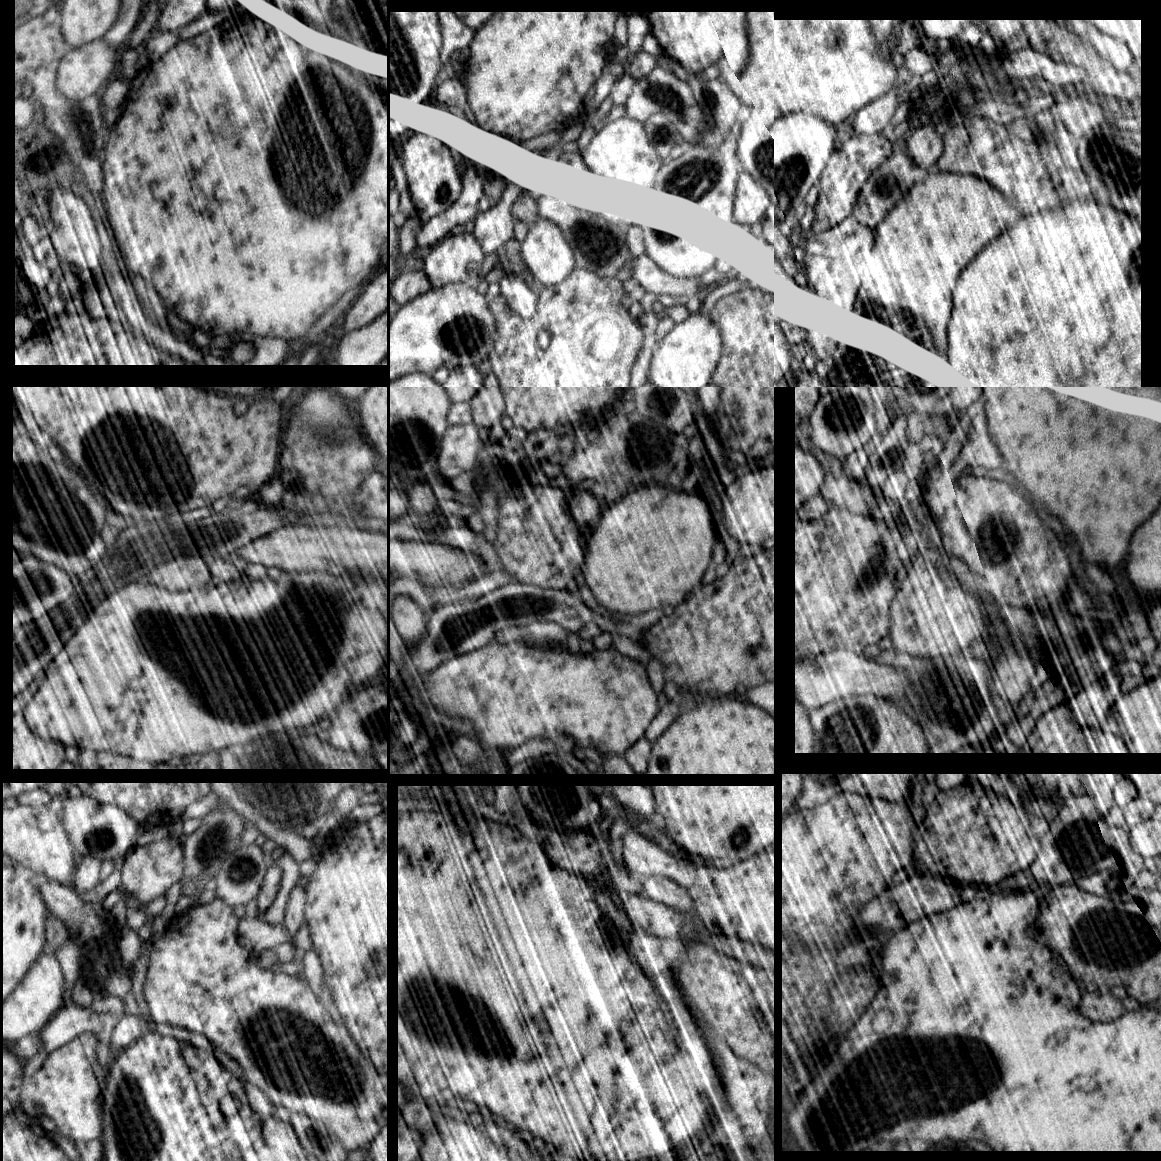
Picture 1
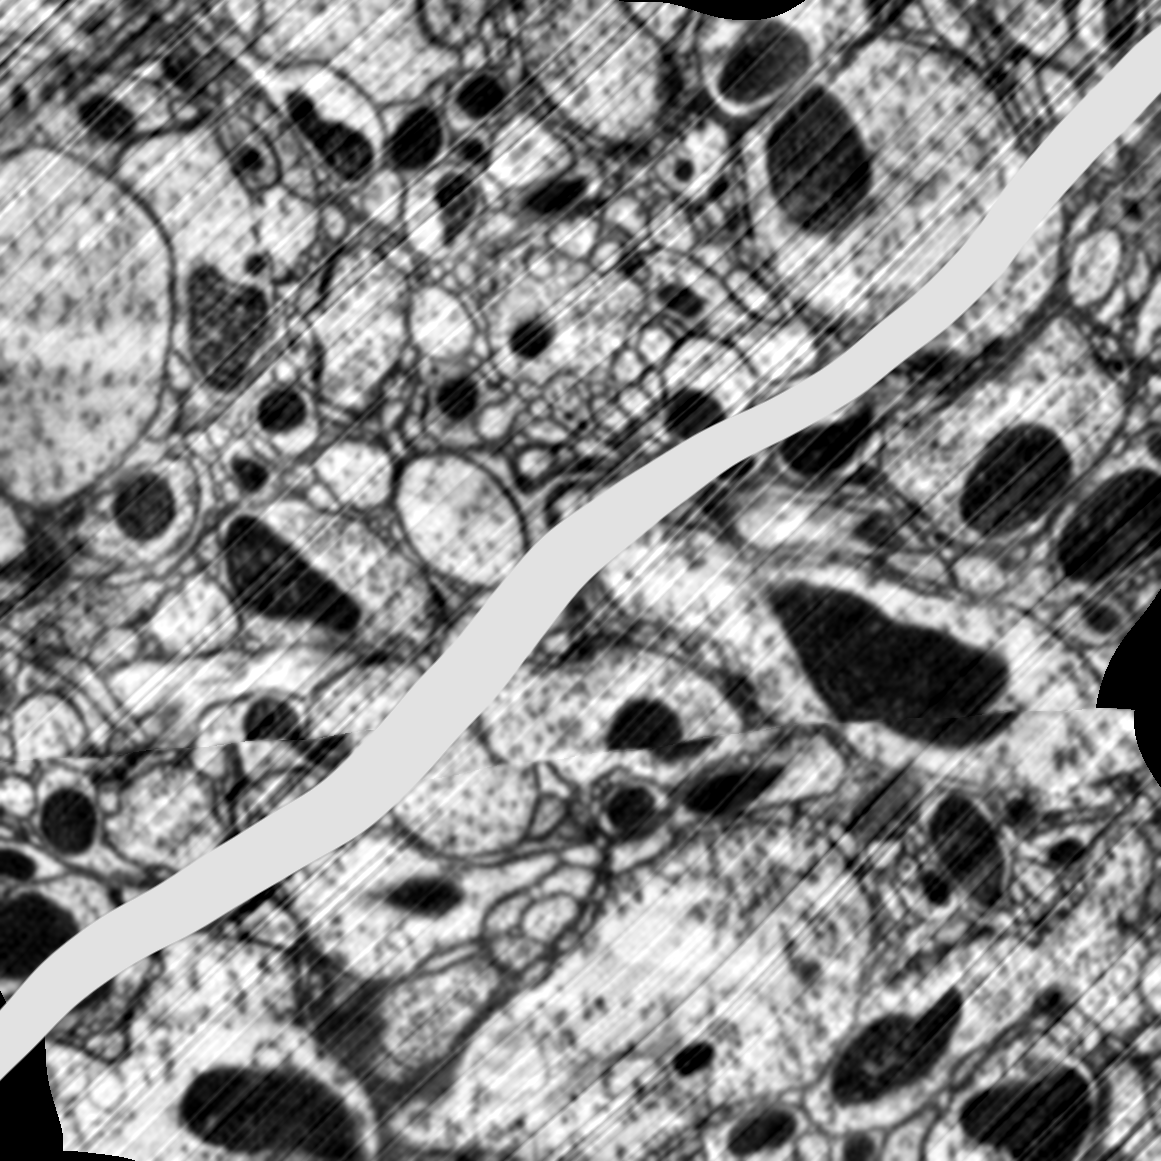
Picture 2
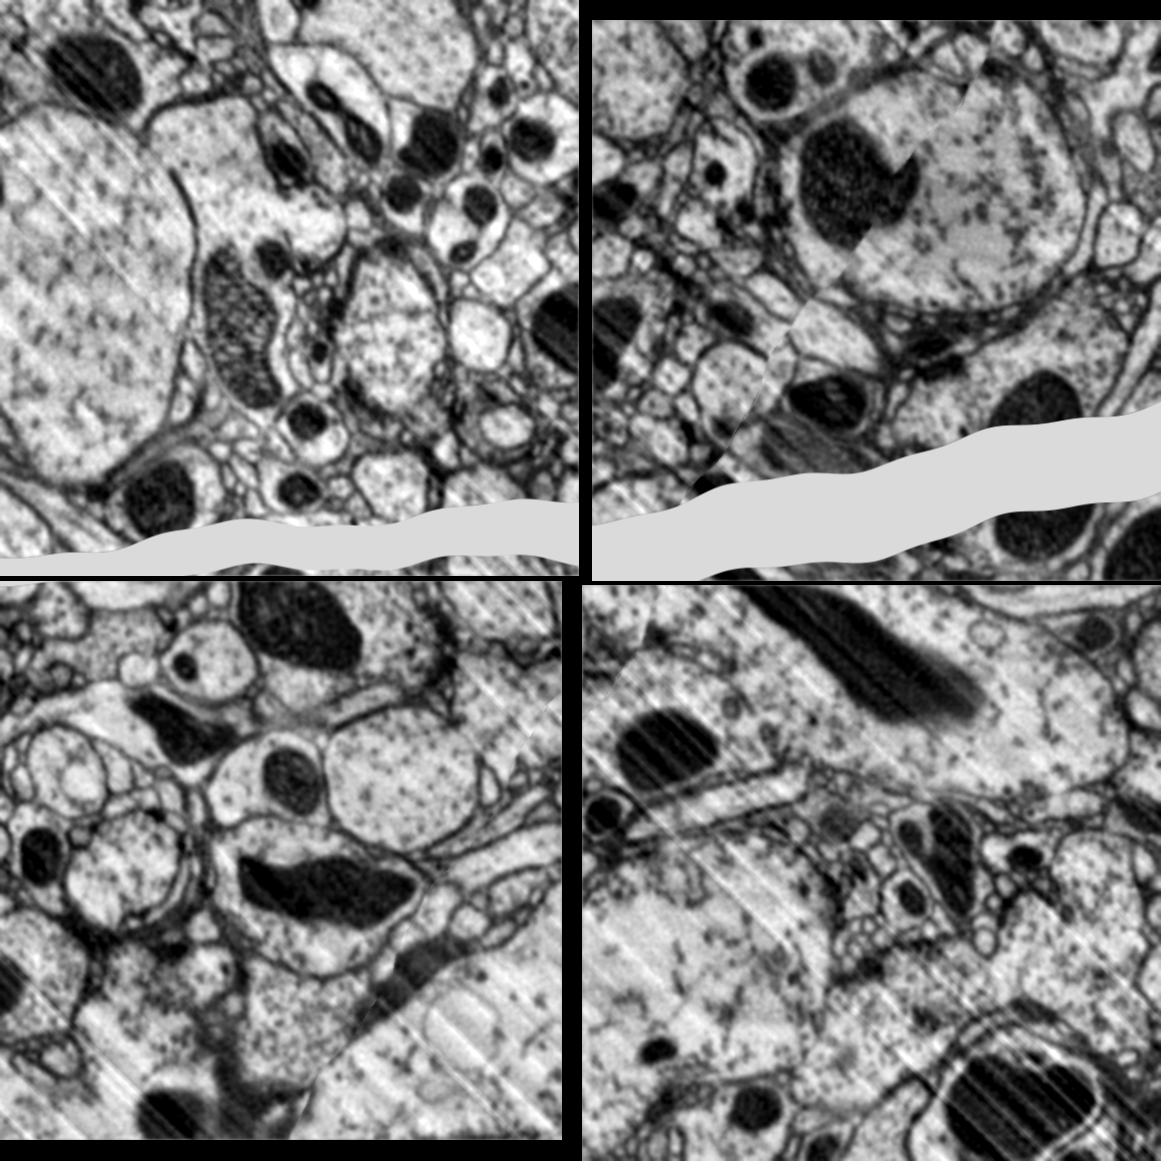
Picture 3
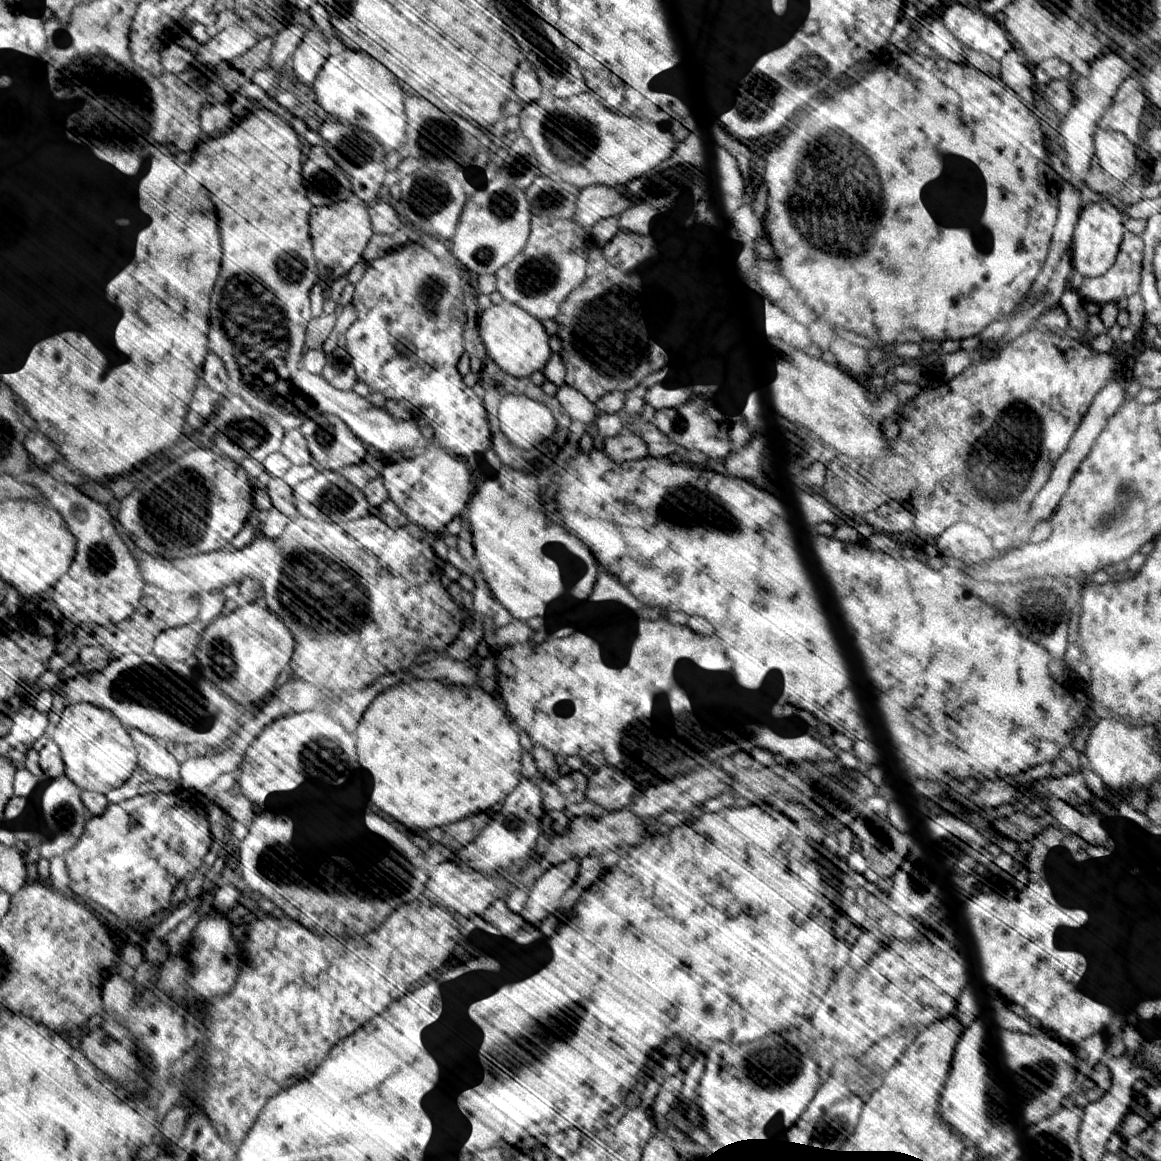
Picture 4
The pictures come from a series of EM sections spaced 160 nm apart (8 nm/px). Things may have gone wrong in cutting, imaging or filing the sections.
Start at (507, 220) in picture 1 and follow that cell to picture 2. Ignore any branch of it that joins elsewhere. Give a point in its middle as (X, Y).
(626, 211)

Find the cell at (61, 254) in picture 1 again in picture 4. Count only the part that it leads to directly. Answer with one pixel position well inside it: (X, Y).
(1099, 232)

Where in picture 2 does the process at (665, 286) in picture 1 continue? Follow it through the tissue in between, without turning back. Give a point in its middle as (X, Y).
(496, 226)

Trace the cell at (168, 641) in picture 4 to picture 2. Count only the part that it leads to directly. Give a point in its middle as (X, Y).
(116, 647)

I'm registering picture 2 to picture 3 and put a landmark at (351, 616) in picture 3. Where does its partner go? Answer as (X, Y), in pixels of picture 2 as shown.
(333, 575)

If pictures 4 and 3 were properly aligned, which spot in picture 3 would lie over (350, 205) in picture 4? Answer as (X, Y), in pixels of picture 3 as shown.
(326, 192)

